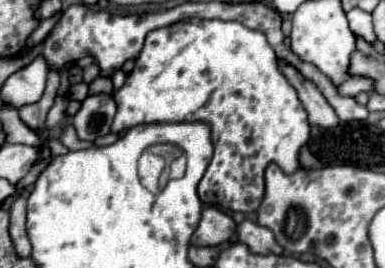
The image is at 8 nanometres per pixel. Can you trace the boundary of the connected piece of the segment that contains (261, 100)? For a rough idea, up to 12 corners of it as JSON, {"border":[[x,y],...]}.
{"border":[[190,18],[146,36],[112,132],[208,122],[206,206],[256,212],[308,114],[264,34]]}

